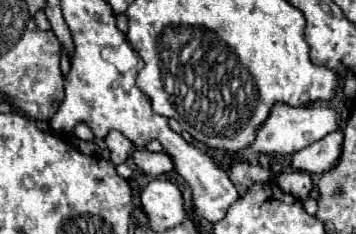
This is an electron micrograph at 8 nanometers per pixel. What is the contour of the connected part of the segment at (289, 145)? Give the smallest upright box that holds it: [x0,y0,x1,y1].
[252,105,340,155]

